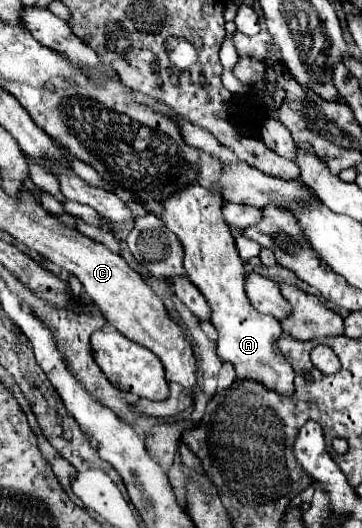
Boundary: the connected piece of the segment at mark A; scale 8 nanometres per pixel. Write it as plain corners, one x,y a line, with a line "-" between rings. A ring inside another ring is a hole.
191,184
185,190
181,190
179,194
173,194
167,202
163,202
163,212
161,218
165,222
165,226
179,236
179,240
183,242
183,250
185,250
185,270
187,276
191,278
191,282
203,292
209,308
211,308
211,324
215,326
219,338
217,338
217,354
223,362
229,362
235,372
237,372
237,380
253,380
259,382
263,386
267,386
269,390
273,390
279,396
291,396
293,394
293,378
295,372
291,368
291,364
285,360
285,356
281,354
277,342
283,334
279,320
265,316
261,312
257,312
243,290
243,280
245,280
245,266
243,260
239,258
239,252
235,248
235,240
229,232
229,226
223,222
221,216
221,206
223,206
223,198
221,194
213,192
213,190
205,190
199,184

